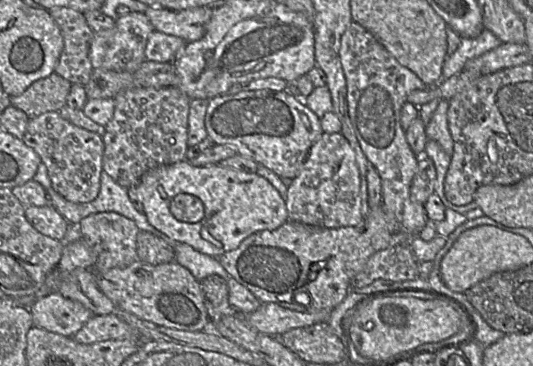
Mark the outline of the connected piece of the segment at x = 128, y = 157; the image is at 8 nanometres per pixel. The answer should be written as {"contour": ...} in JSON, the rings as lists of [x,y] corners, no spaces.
{"contour":[[[176,87],[164,88],[135,88],[129,89],[119,93],[114,98],[115,110],[111,120],[104,126],[105,132],[102,135],[104,143],[104,152],[102,157],[102,168],[116,183],[124,188],[136,187],[142,176],[149,170],[159,166],[170,165],[186,159],[186,152],[188,149],[187,133],[188,133],[188,114],[190,99]]]}

